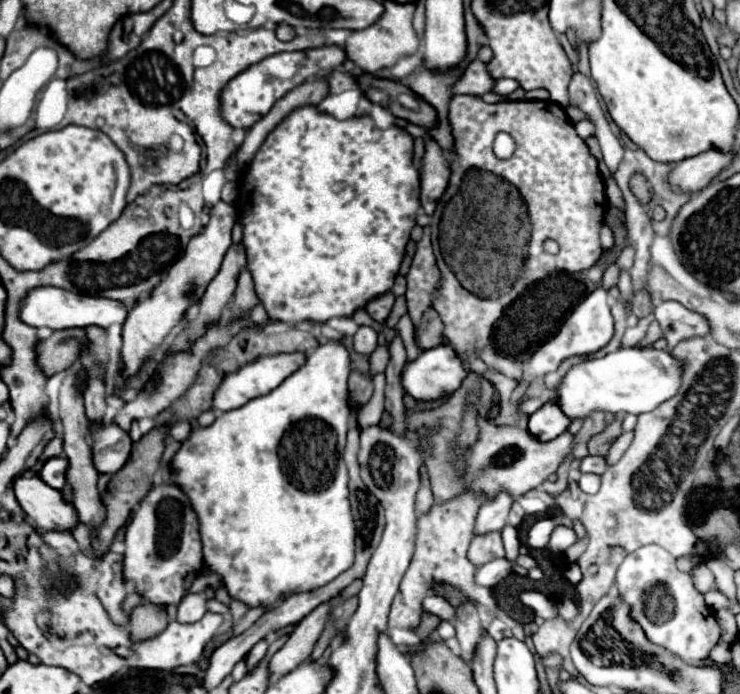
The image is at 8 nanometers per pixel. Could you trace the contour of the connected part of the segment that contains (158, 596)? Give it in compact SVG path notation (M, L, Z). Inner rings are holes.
M173 484L153 488L143 498L139 510L127 526L123 578L133 582L147 602L155 606L169 606L183 600L201 568L201 538L197 530L197 516L193 514L189 500Z

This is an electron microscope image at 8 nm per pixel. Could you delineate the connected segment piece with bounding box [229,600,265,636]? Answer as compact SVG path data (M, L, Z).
M231 600L229 610L231 610L231 618L233 618L233 636L243 634L265 612L265 608L249 608L237 600Z

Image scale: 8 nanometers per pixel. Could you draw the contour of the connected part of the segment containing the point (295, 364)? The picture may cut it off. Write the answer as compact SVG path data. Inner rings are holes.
M281 352L281 354L273 354L273 356L259 356L253 362L243 364L237 372L229 372L223 376L219 388L213 394L213 408L215 410L233 410L243 406L245 402L249 402L251 398L257 398L261 394L271 392L273 388L277 388L285 378L289 378L293 372L297 372L307 360L305 352Z

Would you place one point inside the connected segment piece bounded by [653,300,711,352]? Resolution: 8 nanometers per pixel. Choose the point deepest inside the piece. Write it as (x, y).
(679, 323)

